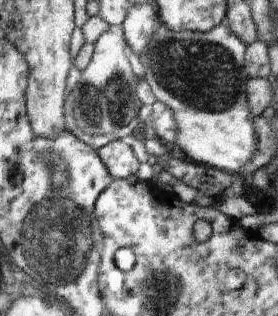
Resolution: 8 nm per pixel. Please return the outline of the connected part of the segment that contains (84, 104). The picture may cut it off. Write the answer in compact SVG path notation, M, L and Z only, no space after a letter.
M114 27L103 33L94 43L94 55L87 67L81 71L79 81L70 92L73 100L71 111L81 132L112 136L119 140L127 134L133 134L144 116L143 104L135 92L137 76L127 59L126 44L123 31Z

